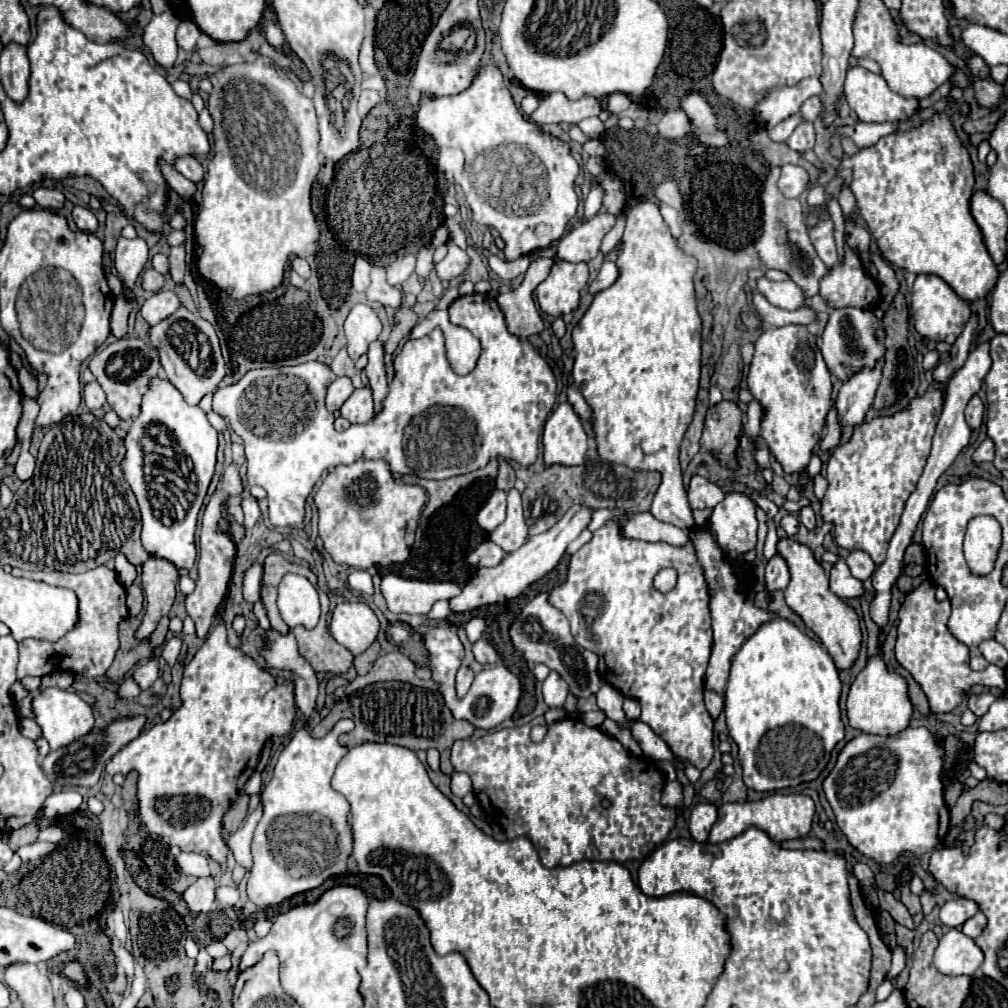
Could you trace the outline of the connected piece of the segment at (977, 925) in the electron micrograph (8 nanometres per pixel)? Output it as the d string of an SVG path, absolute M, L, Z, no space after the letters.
M976 913L974 917L970 917L964 925L962 925L962 933L966 933L968 937L976 939L986 927L986 915L984 913Z

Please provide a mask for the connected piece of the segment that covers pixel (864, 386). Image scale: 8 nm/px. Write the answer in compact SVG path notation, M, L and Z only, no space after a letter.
M878 361L874 369L862 369L862 373L854 373L854 377L842 385L836 399L840 425L856 427L864 421L864 415L872 407L876 387L880 383L880 363L882 361Z

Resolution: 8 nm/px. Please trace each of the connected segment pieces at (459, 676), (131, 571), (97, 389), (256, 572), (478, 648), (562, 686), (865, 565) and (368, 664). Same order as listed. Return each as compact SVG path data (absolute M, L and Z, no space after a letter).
M460 667L458 673L456 673L456 695L458 697L464 697L472 685L472 679L474 679L474 673L470 667Z
M118 553L114 561L116 561L118 581L120 581L124 587L130 587L130 585L134 583L134 579L136 579L136 567L134 567L134 565L130 565L130 561L128 561L122 553Z
M94 381L94 383L88 383L88 385L84 387L84 403L86 403L86 407L88 407L90 411L100 409L100 407L106 405L106 395L104 395L102 387L100 387L96 381Z
M254 563L246 573L244 573L244 581L242 581L242 593L244 599L254 603L260 599L260 585L262 585L262 565Z
M484 639L476 641L474 647L472 647L472 651L474 651L476 661L482 663L482 665L494 665L494 663L498 661L498 653L496 653L494 647L492 647L490 643L486 643Z
M550 671L550 675L542 683L542 693L544 693L544 701L548 707L562 707L566 695L568 695L568 685L566 685L566 681L562 681L562 677L558 673Z
M850 551L850 555L846 557L846 563L848 563L852 575L854 575L856 579L860 579L860 581L866 581L868 577L872 577L872 573L874 573L874 569L876 569L874 561L872 561L870 555L864 553L864 551Z
M374 641L364 653L354 657L354 667L356 667L358 675L366 675L372 669L372 663L378 657L378 651L380 651L380 645L378 645L378 641Z

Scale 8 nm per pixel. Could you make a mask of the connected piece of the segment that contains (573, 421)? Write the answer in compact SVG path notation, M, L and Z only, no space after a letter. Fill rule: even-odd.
M560 403L544 427L544 463L582 465L588 449L588 435L572 405Z

